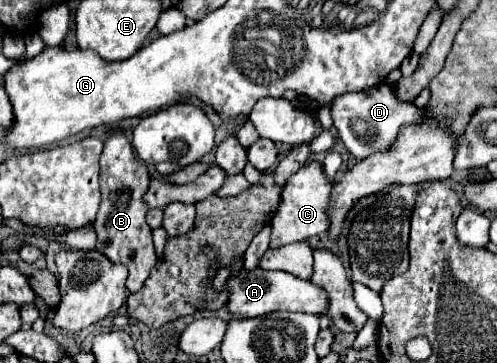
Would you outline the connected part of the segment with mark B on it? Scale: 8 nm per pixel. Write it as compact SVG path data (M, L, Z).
M113 133L105 141L105 149L101 155L101 207L95 217L93 229L97 231L97 251L107 255L113 263L121 263L129 269L127 289L131 293L137 293L145 285L151 269L157 263L151 227L145 223L147 207L141 199L147 187L147 165L135 155L129 139L123 133Z

